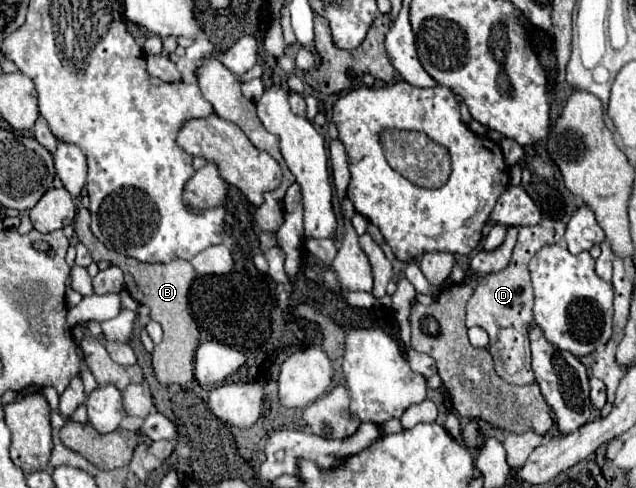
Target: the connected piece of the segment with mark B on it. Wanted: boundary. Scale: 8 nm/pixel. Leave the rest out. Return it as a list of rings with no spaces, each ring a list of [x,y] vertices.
[[[80,207],[74,219],[74,231],[78,239],[88,247],[94,261],[108,261],[124,271],[126,289],[128,293],[140,303],[150,307],[150,319],[160,323],[164,329],[162,341],[152,351],[152,369],[156,373],[156,379],[162,385],[178,383],[186,387],[194,381],[194,357],[196,357],[196,345],[200,345],[200,331],[196,321],[192,319],[192,313],[188,309],[188,291],[196,277],[196,271],[192,269],[190,261],[174,259],[170,263],[140,263],[136,259],[128,259],[116,251],[108,251],[90,231],[90,211]]]

